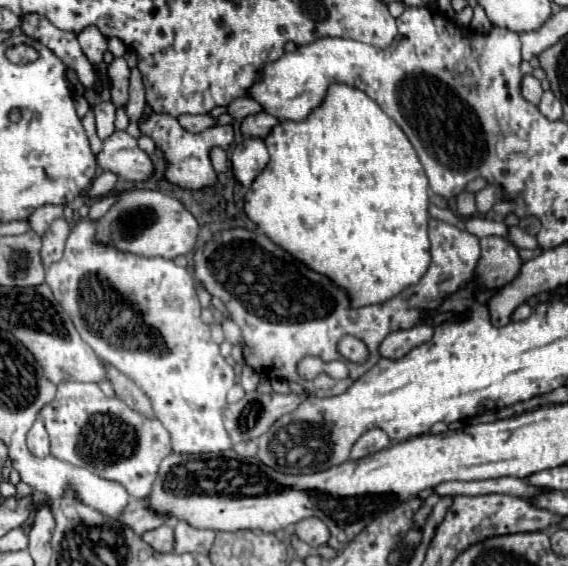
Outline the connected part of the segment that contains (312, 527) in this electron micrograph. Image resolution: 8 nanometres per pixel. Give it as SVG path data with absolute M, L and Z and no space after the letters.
M306 518L306 520L300 520L294 528L294 534L310 544L310 546L320 546L320 544L326 544L328 538L330 538L330 532L326 528L326 524L320 520L320 518Z

